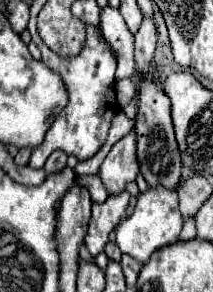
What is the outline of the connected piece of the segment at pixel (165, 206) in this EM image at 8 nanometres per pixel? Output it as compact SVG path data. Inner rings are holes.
M154 187L138 195L132 215L128 215L116 227L116 245L120 247L122 253L138 259L140 263L146 263L156 249L178 241L180 229L182 229L182 215L178 211L178 197L170 189Z

